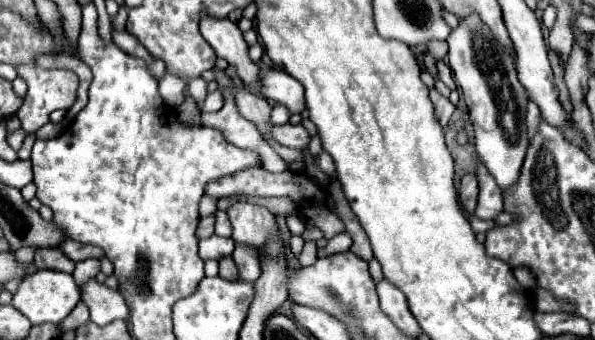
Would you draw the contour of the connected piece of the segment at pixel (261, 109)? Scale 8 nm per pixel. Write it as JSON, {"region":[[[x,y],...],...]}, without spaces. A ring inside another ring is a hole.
{"region":[[[239,88],[235,96],[237,96],[235,102],[237,102],[239,114],[241,114],[245,120],[253,122],[263,136],[273,138],[273,136],[271,136],[271,130],[273,130],[275,124],[271,122],[271,106],[265,102],[265,98],[251,94],[247,88]]]}

